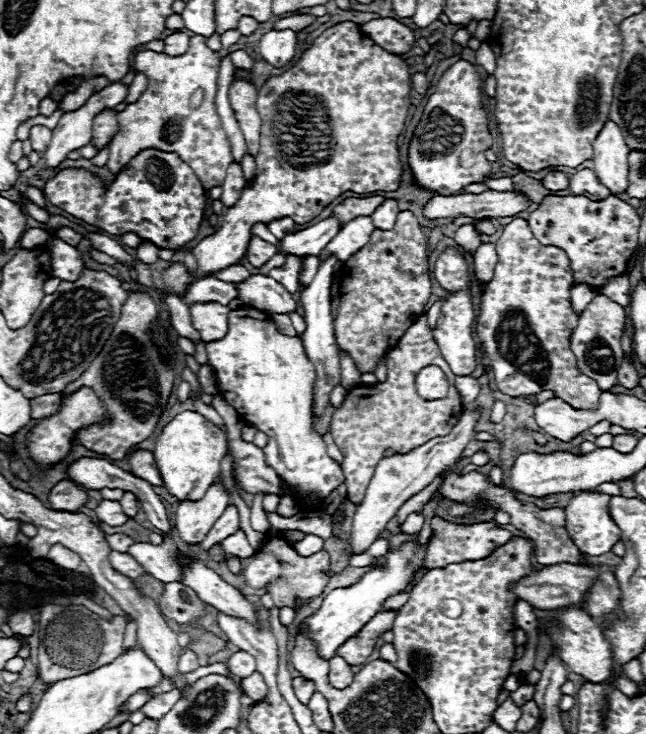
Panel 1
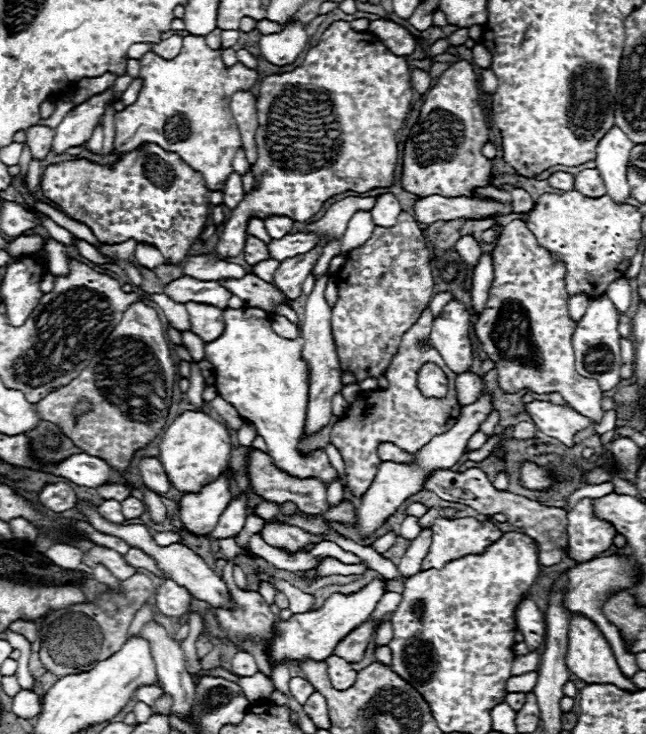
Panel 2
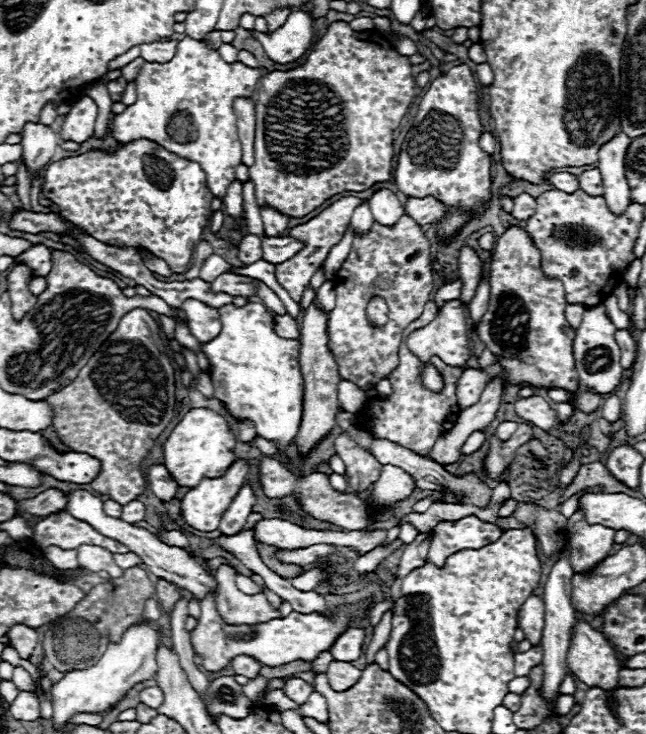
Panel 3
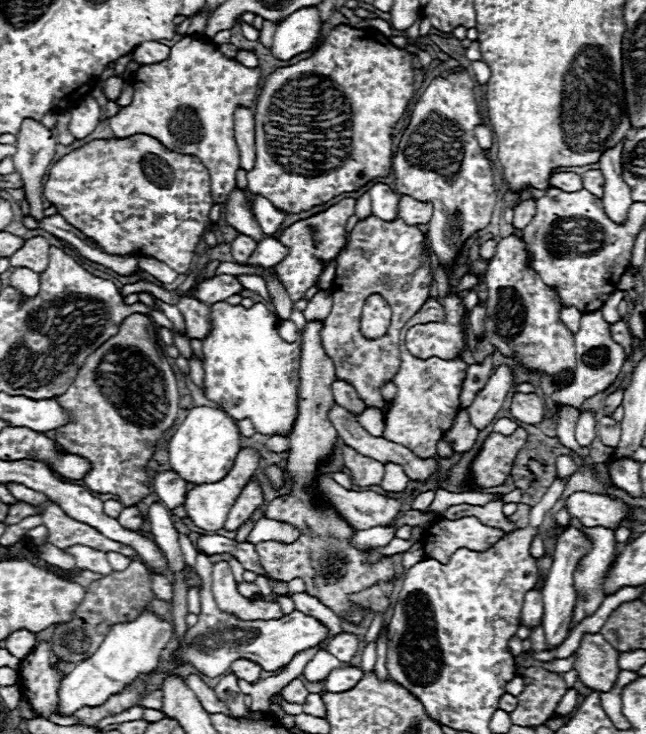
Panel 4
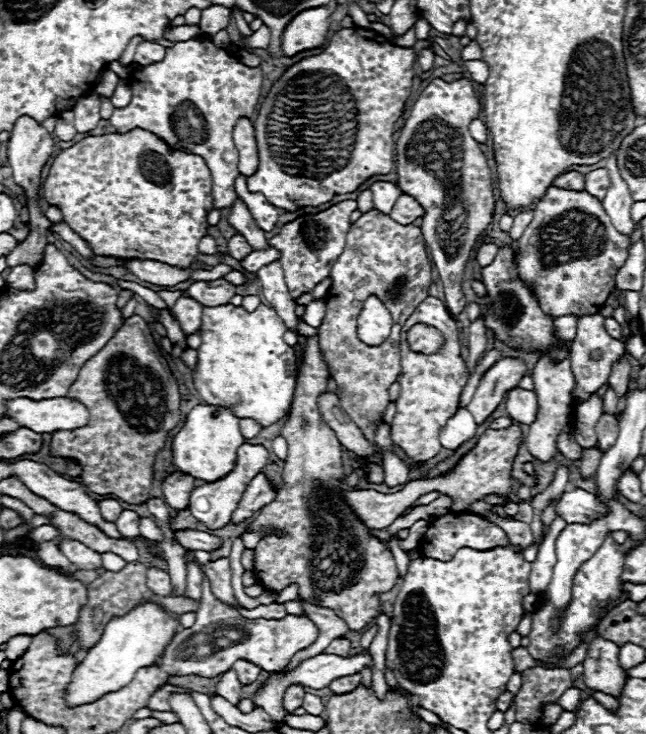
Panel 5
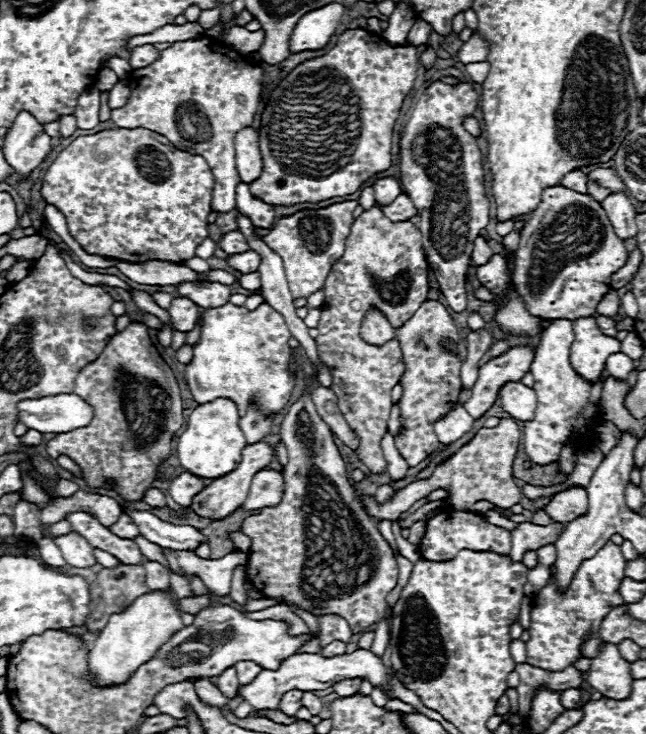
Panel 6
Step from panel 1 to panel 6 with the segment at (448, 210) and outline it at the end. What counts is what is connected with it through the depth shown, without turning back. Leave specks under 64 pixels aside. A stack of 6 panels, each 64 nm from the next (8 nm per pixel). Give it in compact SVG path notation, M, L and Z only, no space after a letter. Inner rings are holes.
M400 194L396 196L396 200L392 200L392 204L388 206L380 206L378 208L394 222L400 222L400 220L410 220L412 216L416 216L416 208L412 204L412 200L406 196L406 194Z

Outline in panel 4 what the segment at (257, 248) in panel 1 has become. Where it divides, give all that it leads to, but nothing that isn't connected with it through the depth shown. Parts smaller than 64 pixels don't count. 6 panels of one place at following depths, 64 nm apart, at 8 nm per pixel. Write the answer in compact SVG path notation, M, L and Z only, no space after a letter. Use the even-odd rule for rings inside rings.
M238 234L232 244L230 244L230 250L232 250L232 256L238 264L246 264L246 260L250 258L250 254L256 250L256 242L244 234Z

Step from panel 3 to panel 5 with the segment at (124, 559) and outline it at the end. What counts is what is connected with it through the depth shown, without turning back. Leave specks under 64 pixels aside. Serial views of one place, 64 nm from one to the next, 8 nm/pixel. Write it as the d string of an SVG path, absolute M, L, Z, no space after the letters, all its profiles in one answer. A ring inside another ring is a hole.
M102 552L100 554L102 556L102 560L104 560L104 568L106 570L112 570L112 572L118 572L118 570L122 570L124 566L126 566L126 562L120 558L120 556L116 556L116 554L112 554L112 552Z

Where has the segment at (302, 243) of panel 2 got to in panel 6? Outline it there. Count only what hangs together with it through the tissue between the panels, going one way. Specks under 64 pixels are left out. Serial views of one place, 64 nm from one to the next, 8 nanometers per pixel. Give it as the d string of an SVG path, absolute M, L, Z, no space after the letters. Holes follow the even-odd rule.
M252 250L230 254L226 260L228 260L228 266L232 266L240 274L256 272L260 266L260 256L258 256L258 252L252 252Z

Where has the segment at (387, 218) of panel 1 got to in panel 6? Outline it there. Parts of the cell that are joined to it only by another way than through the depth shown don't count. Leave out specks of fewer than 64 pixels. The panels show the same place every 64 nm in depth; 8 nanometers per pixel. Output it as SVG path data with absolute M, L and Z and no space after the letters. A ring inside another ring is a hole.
M394 176L380 178L374 184L374 190L376 190L376 202L380 202L380 204L390 204L398 194L402 194L402 186Z

